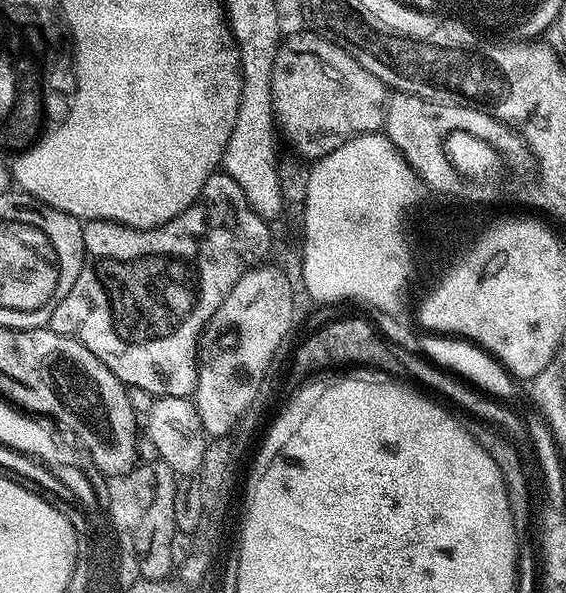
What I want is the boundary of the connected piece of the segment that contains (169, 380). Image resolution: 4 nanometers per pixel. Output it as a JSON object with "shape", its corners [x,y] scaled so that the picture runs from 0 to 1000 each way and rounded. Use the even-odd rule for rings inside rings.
{"shape":[[[396,292],[376,293],[359,312],[355,327],[329,356],[316,359],[307,369],[281,383],[251,386],[219,383],[217,378],[200,376],[193,369],[155,371],[143,384],[150,408],[150,445],[143,449],[140,467],[133,467],[133,481],[125,481],[125,494],[118,494],[118,501],[111,501],[111,508],[104,508],[104,514],[97,514],[97,528],[90,528],[83,550],[88,558],[138,572],[148,585],[161,589],[161,595],[168,595],[168,602],[175,602],[175,609],[182,609],[182,616],[189,616],[189,622],[196,622],[196,629],[203,629],[203,636],[210,636],[210,642],[219,646],[223,654],[244,653],[246,658],[258,659],[263,669],[293,666],[295,669],[332,673],[348,658],[348,595],[355,562],[373,541],[380,521],[387,521],[387,514],[394,514],[401,494],[408,494],[408,487],[426,472],[426,465],[435,457],[466,445],[473,438],[468,435],[477,435],[477,388],[477,378],[461,369],[458,359],[451,359],[451,352],[436,339],[422,305],[415,305]]]}

